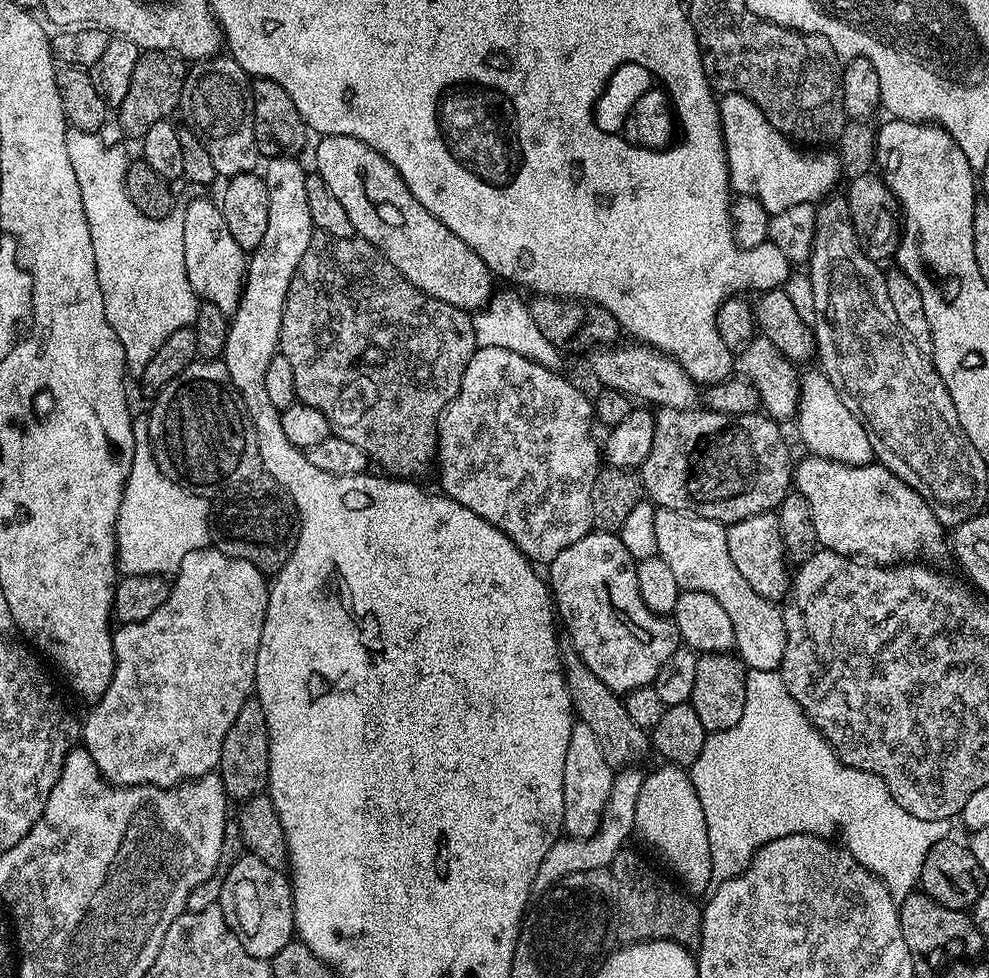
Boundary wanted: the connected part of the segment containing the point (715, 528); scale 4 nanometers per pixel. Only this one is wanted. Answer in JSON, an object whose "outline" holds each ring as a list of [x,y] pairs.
{"outline":[[[657,507],[654,514],[654,538],[658,556],[670,566],[671,573],[674,574],[681,589],[710,594],[718,600],[722,610],[726,610],[726,618],[730,618],[730,626],[734,626],[735,651],[744,661],[745,669],[777,671],[782,662],[782,654],[786,654],[783,611],[773,601],[754,594],[754,590],[750,590],[750,582],[746,582],[746,578],[738,574],[738,566],[734,566],[734,562],[730,559],[727,527],[716,520],[691,516],[689,512],[675,512],[669,508]]]}

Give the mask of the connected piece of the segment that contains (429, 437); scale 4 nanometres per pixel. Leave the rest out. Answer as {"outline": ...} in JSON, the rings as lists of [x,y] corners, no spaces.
{"outline":[[[323,234],[313,235],[310,246],[306,246],[306,254],[302,254],[302,262],[298,262],[298,270],[294,270],[294,278],[290,278],[290,290],[286,290],[286,306],[282,310],[279,355],[290,358],[297,401],[306,406],[314,406],[314,410],[322,410],[322,414],[326,414],[326,422],[332,428],[333,436],[346,438],[346,442],[354,442],[358,450],[368,455],[369,461],[376,463],[377,460],[385,468],[381,469],[393,477],[420,478],[416,476],[422,475],[431,464],[433,467],[437,459],[436,427],[440,425],[440,415],[443,414],[444,407],[458,394],[462,374],[477,347],[469,313],[462,308],[450,306],[450,302],[430,298],[430,294],[418,290],[418,286],[410,283],[370,241],[357,235],[337,240]]]}

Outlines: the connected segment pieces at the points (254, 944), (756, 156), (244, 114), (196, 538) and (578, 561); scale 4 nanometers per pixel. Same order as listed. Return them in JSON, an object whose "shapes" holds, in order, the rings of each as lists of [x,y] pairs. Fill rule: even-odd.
{"shapes":[[[[241,854],[230,866],[222,882],[218,901],[222,914],[234,930],[242,950],[259,960],[271,961],[282,950],[282,946],[294,939],[296,923],[292,905],[292,886],[289,877],[281,869],[266,866],[262,858],[251,854]]],[[[726,92],[719,97],[720,125],[722,126],[722,138],[726,150],[726,162],[728,163],[728,182],[732,186],[733,193],[741,196],[756,196],[758,202],[771,214],[781,212],[790,206],[819,202],[833,191],[836,183],[841,183],[840,163],[832,150],[809,150],[804,146],[797,146],[787,136],[782,135],[770,122],[762,110],[750,98],[746,98],[737,92]]],[[[227,54],[197,60],[185,71],[179,115],[184,115],[183,123],[203,140],[206,150],[210,150],[214,170],[221,177],[251,172],[257,167],[256,160],[261,159],[256,149],[252,102],[252,85],[248,73]]],[[[137,415],[132,421],[134,430],[134,456],[130,474],[124,483],[122,502],[116,515],[116,563],[124,576],[158,576],[179,568],[182,558],[190,550],[205,547],[210,540],[210,504],[199,491],[176,483],[156,464],[152,456],[152,444],[148,440],[147,415]]],[[[593,530],[588,532],[582,538],[578,538],[578,542],[574,542],[574,546],[566,546],[566,550],[562,550],[562,554],[558,554],[558,558],[554,558],[551,564],[546,568],[546,580],[550,585],[552,599],[554,601],[555,611],[558,613],[559,619],[568,627],[568,636],[572,639],[575,655],[582,658],[582,662],[586,666],[590,666],[590,670],[594,670],[594,674],[602,680],[605,686],[611,692],[617,694],[627,694],[635,688],[646,688],[655,680],[658,670],[662,670],[662,662],[666,662],[666,658],[670,658],[670,654],[674,654],[676,648],[681,647],[680,632],[676,629],[675,619],[669,618],[667,615],[656,615],[643,602],[641,594],[638,590],[638,574],[636,573],[637,561],[633,560],[630,550],[626,550],[626,546],[622,546],[619,535],[612,530]]]]}

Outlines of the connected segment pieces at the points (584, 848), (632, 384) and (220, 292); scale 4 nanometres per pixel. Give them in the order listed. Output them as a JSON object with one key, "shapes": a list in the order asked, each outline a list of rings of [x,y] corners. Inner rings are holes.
{"shapes":[[[[629,766],[619,769],[612,777],[612,789],[608,805],[600,819],[598,830],[585,840],[561,838],[546,850],[546,858],[542,858],[542,866],[538,866],[538,874],[534,878],[533,893],[543,894],[570,874],[578,874],[582,870],[598,870],[608,868],[612,859],[620,853],[620,849],[629,843],[628,835],[634,832],[634,806],[638,804],[638,790],[642,786],[645,773],[639,772],[639,767]]],[[[624,343],[601,346],[587,357],[588,368],[597,380],[597,385],[616,388],[622,394],[632,397],[633,401],[647,402],[649,405],[662,408],[691,408],[697,403],[698,385],[690,378],[690,374],[686,374],[686,370],[682,370],[678,361],[667,356],[665,352],[649,348],[646,344]]],[[[192,200],[182,209],[184,217],[184,265],[186,278],[201,301],[218,306],[229,314],[236,311],[244,289],[246,253],[234,242],[219,203],[213,200]]]]}

